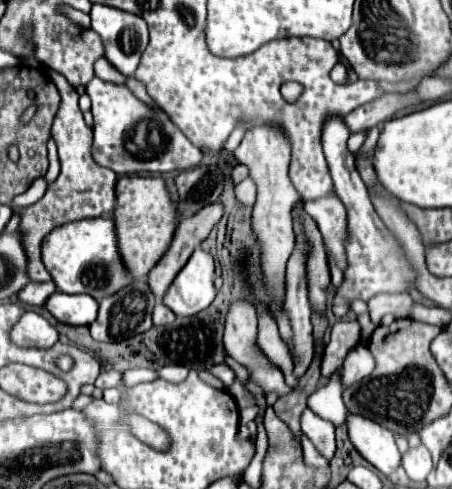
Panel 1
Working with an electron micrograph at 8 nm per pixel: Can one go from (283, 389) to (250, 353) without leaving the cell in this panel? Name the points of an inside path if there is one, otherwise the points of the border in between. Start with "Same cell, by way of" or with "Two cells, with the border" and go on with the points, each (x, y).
Same cell, by way of (268, 372)

